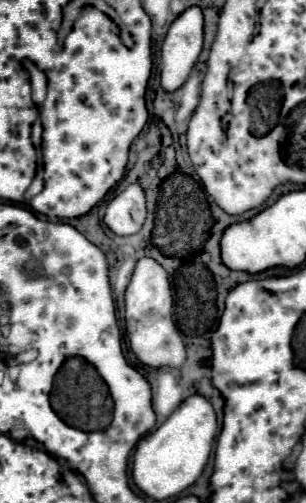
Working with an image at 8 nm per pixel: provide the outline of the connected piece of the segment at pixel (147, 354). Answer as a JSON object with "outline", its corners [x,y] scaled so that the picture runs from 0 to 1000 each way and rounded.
{"outline":[[[461,513],[441,529],[435,553],[408,581],[408,640],[428,692],[467,724],[487,724],[500,732],[520,728],[585,732],[605,720],[605,684],[559,624],[565,624],[565,584],[539,533],[513,525],[500,513]]]}

